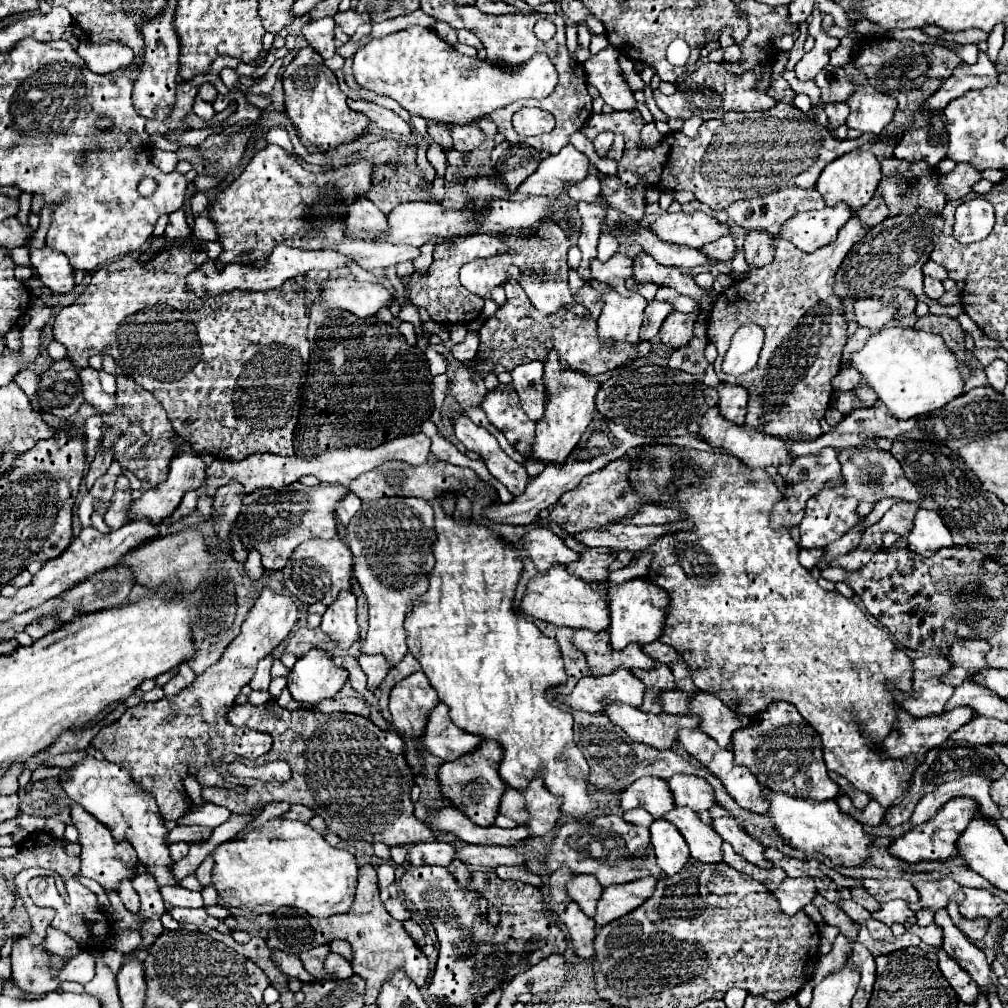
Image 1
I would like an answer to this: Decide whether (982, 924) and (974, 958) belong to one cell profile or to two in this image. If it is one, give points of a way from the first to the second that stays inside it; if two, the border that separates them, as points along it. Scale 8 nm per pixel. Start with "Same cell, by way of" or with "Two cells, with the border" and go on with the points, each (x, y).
Two cells, with the border (945, 910), (952, 918), (954, 925), (968, 939), (973, 941)

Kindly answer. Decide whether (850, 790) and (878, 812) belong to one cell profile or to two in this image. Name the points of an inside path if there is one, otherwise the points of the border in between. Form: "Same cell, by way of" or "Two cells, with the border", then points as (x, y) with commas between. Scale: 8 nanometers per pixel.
Two cells, with the border (841, 792), (848, 795), (851, 799), (851, 804), (854, 804), (858, 809), (865, 809), (871, 799)

